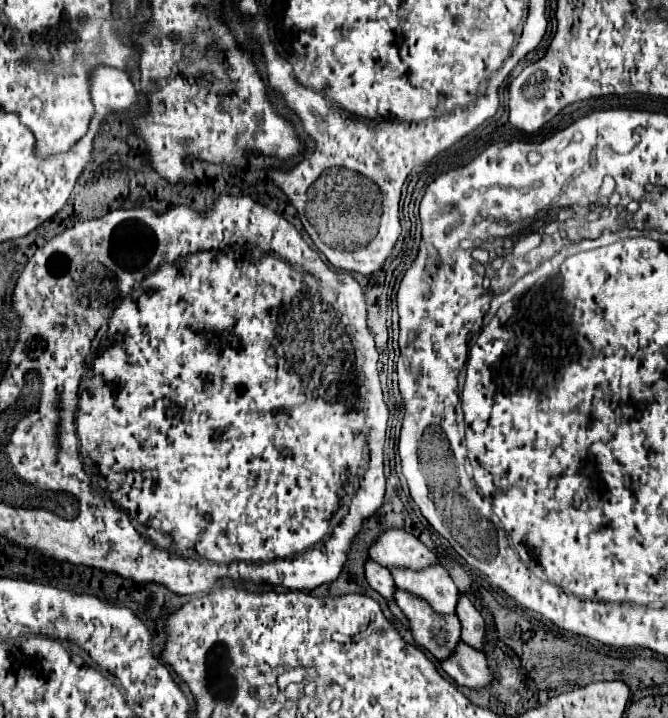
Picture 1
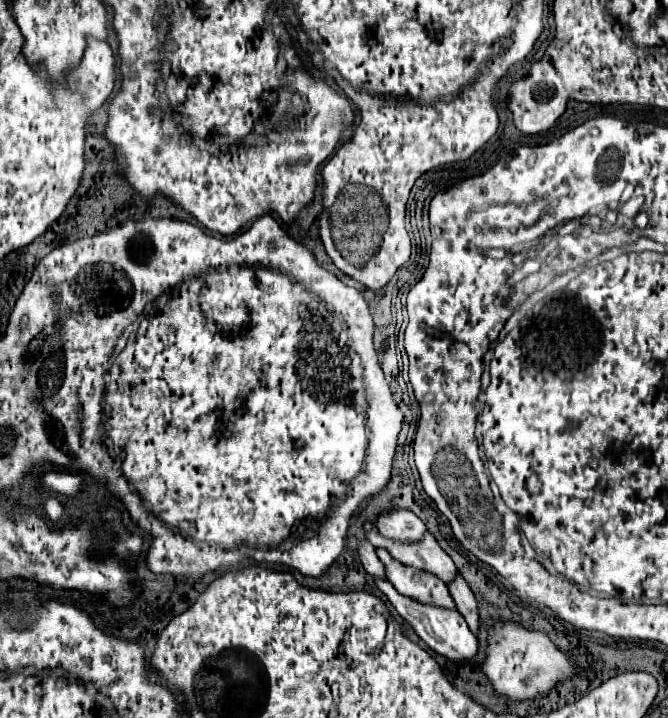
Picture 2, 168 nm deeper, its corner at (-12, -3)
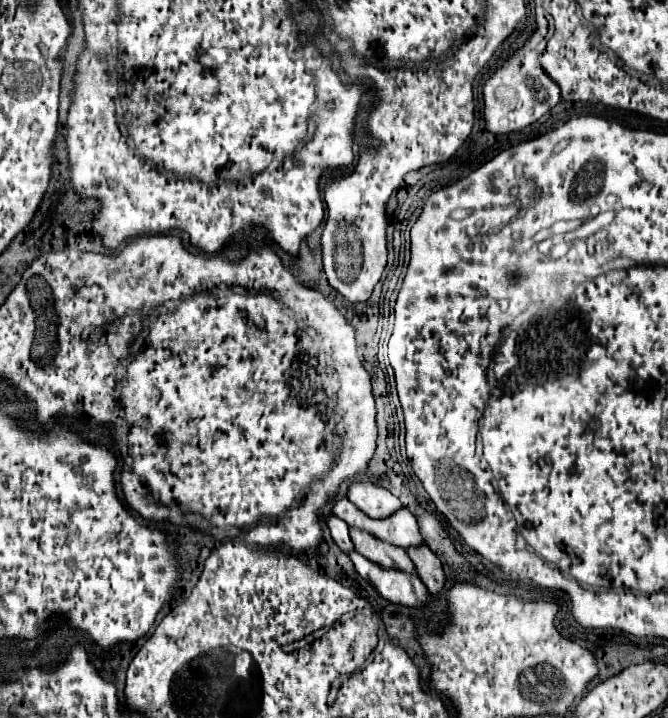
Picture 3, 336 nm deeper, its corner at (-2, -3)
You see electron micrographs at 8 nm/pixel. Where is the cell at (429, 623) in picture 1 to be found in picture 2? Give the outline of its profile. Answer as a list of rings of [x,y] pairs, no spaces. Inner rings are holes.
[[[376,548],[376,550],[378,550],[376,552],[378,558],[386,566],[388,580],[392,582],[392,586],[400,594],[404,594],[404,596],[408,596],[408,598],[412,598],[412,600],[416,600],[420,604],[456,610],[456,604],[454,604],[448,588],[444,586],[444,582],[440,578],[436,578],[436,576],[432,576],[428,572],[420,572],[416,568],[402,566],[400,562],[392,560],[388,556],[388,550],[384,550],[384,548]]]

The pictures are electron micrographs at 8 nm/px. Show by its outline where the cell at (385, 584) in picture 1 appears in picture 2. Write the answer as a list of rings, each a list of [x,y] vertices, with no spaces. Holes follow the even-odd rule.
[[[364,540],[364,542],[360,542],[360,548],[358,548],[358,554],[360,554],[360,562],[362,562],[362,566],[364,566],[364,570],[370,574],[370,576],[374,576],[374,578],[382,578],[382,580],[386,580],[386,572],[384,572],[384,564],[380,562],[380,558],[376,556],[376,548],[368,542],[368,540]]]

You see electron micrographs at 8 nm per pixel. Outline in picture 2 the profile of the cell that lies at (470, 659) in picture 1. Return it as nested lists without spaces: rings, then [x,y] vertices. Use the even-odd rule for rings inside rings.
[[[376,578],[378,588],[386,594],[386,598],[392,602],[392,606],[396,608],[396,612],[414,628],[414,632],[436,652],[442,654],[444,658],[452,660],[452,662],[470,662],[476,654],[478,654],[478,638],[468,630],[468,624],[462,620],[460,612],[456,610],[446,610],[446,608],[434,608],[434,606],[424,606],[414,602],[408,596],[400,596],[400,592],[396,592],[396,588],[392,588],[392,584],[388,580],[378,580]]]

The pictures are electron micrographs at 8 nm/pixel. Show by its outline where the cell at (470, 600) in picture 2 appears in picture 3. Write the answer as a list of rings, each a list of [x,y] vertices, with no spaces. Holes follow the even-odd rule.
[[[422,544],[422,548],[406,548],[406,554],[410,556],[410,560],[414,560],[414,568],[418,568],[418,578],[424,582],[428,592],[432,596],[438,596],[446,578],[436,554],[426,544]]]

